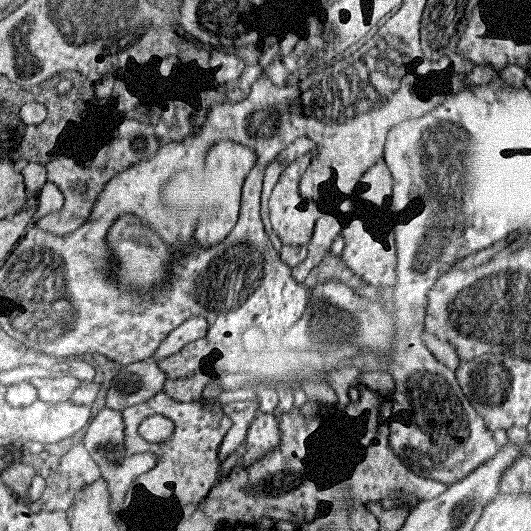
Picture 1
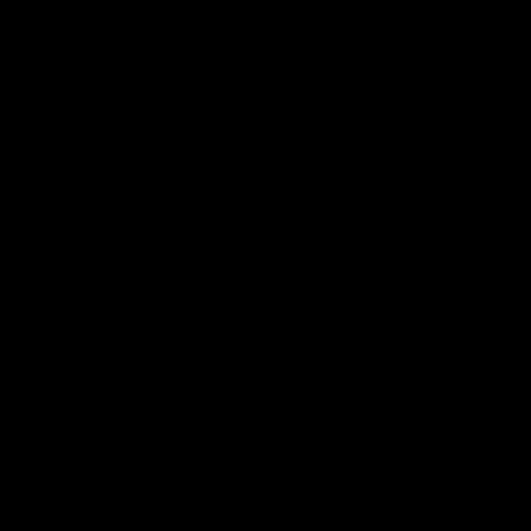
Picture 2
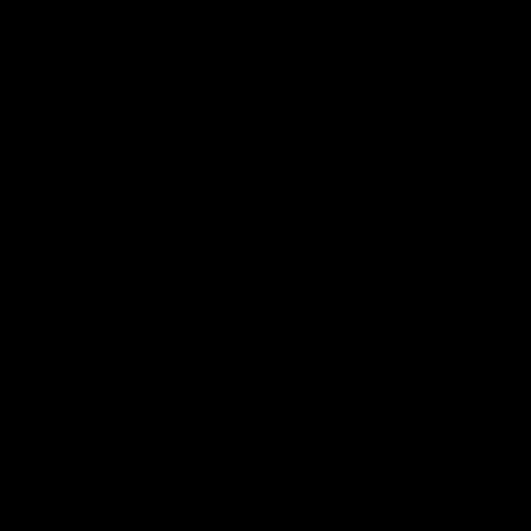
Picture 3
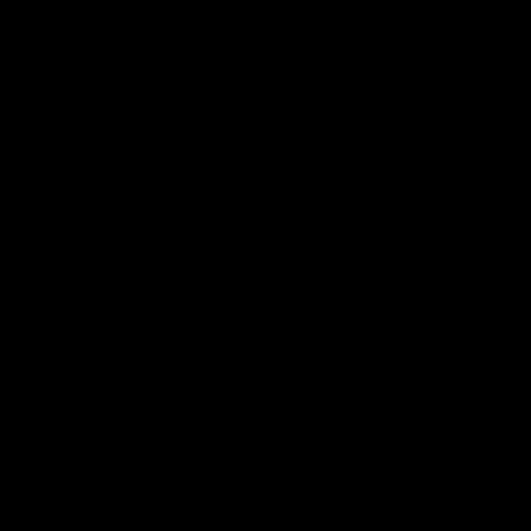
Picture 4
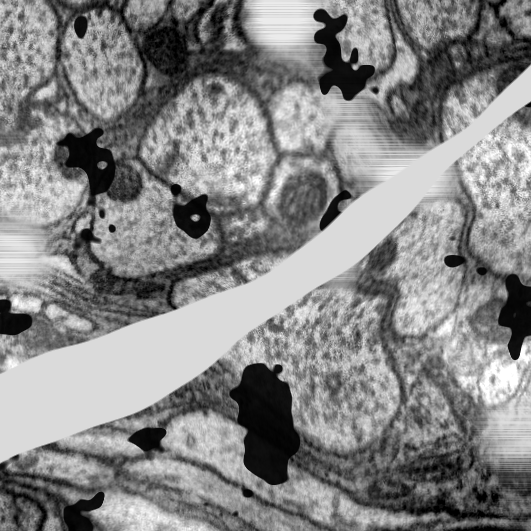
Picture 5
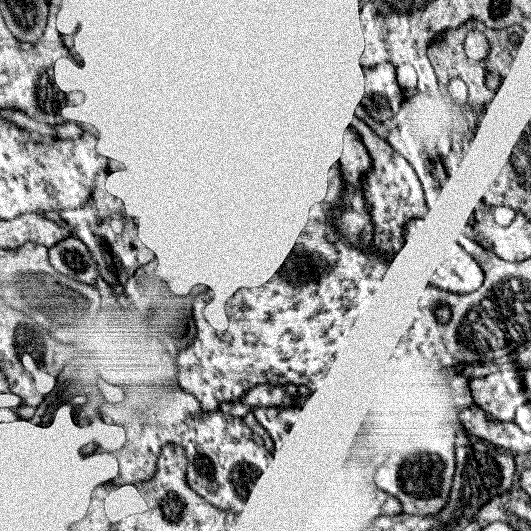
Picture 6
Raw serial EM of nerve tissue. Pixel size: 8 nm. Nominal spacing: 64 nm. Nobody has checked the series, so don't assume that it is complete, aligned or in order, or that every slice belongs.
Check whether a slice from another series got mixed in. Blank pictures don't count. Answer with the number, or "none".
5

